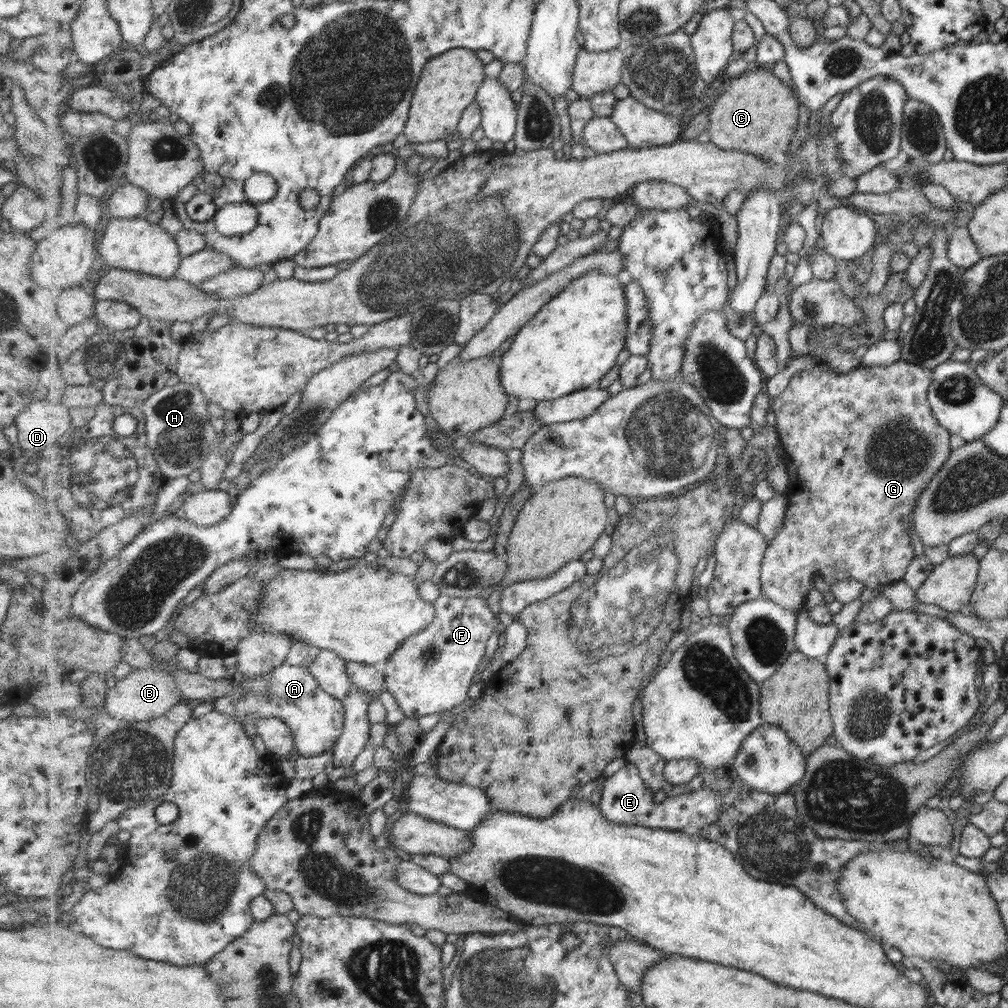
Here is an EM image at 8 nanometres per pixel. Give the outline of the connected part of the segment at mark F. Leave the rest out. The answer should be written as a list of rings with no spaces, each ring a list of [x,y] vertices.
[[[440,595],[434,605],[436,619],[425,630],[404,640],[382,665],[386,690],[397,699],[405,717],[415,720],[463,704],[470,697],[470,686],[485,656],[489,636],[495,630],[506,630],[480,597]]]

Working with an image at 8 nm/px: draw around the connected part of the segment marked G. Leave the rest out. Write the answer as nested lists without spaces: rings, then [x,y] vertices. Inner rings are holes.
[[[899,359],[898,361],[891,362],[891,364],[883,367],[883,366],[875,366],[875,367],[865,367],[860,365],[854,370],[849,370],[849,372],[845,372],[842,374],[839,369],[835,368],[834,363],[815,363],[807,366],[803,372],[793,375],[790,379],[788,387],[772,401],[772,410],[775,411],[775,416],[777,422],[772,425],[776,430],[776,435],[780,437],[780,442],[784,446],[786,452],[786,465],[787,470],[790,474],[790,482],[789,482],[789,490],[787,492],[787,497],[789,499],[789,506],[787,508],[786,520],[783,525],[783,528],[779,531],[779,534],[772,540],[768,541],[768,547],[766,550],[766,557],[764,558],[764,563],[762,566],[762,589],[766,598],[771,599],[773,602],[780,604],[783,608],[799,612],[804,606],[805,601],[807,600],[809,592],[814,589],[813,580],[815,578],[822,578],[829,585],[835,584],[837,581],[845,580],[845,579],[853,579],[857,582],[860,582],[863,585],[863,588],[867,588],[867,590],[879,590],[882,591],[883,587],[886,584],[893,583],[894,581],[901,580],[904,575],[906,566],[909,564],[911,558],[914,557],[915,552],[909,545],[909,536],[907,535],[907,528],[903,525],[904,522],[907,522],[905,518],[908,518],[911,521],[910,514],[913,514],[913,507],[916,501],[916,498],[919,496],[919,493],[927,486],[931,477],[941,468],[942,462],[947,460],[949,451],[949,433],[937,422],[937,419],[933,418],[931,414],[931,409],[929,408],[928,402],[925,399],[927,387],[931,384],[931,376],[933,376],[933,369],[925,369],[925,367],[921,367],[919,365],[909,364],[909,362],[905,362],[904,360]]]

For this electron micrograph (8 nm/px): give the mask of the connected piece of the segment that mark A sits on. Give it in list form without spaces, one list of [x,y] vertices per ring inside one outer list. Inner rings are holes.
[[[285,662],[266,676],[245,678],[239,682],[239,686],[252,691],[248,694],[245,691],[233,691],[217,697],[212,700],[213,710],[221,714],[231,714],[231,717],[235,717],[243,725],[256,724],[265,718],[283,719],[295,736],[295,751],[306,757],[323,755],[325,752],[333,753],[345,731],[344,701],[325,692],[308,666],[293,666]],[[268,695],[270,699],[267,699]]]

